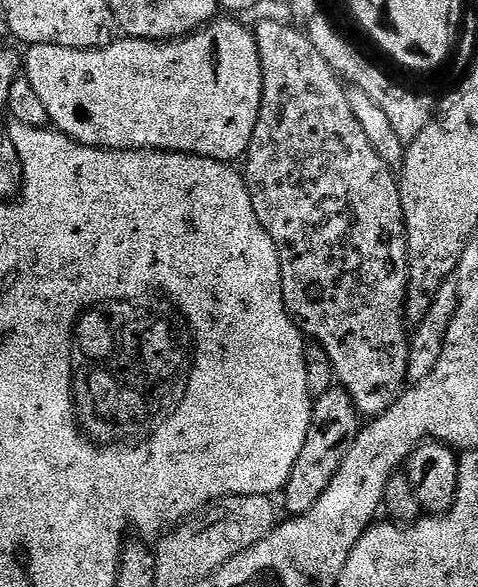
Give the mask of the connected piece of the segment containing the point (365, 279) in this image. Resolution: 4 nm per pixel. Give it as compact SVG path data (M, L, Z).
M255 21L253 32L257 51L261 59L261 75L263 76L263 94L261 95L261 111L257 119L257 127L253 131L253 139L247 148L245 158L245 176L247 190L253 199L253 211L257 211L257 219L261 227L273 239L279 252L279 266L283 280L283 302L287 313L299 327L304 338L319 345L329 355L335 368L336 382L353 399L364 418L374 419L387 412L404 392L407 380L407 347L409 344L409 326L405 320L407 307L407 228L403 222L403 208L399 183L392 166L384 163L381 155L369 143L365 131L361 131L361 123L357 123L357 115L353 115L353 107L349 107L347 89L338 73L329 67L325 59L321 59L321 51L313 47L306 32L294 29L294 24L273 23L272 21Z

